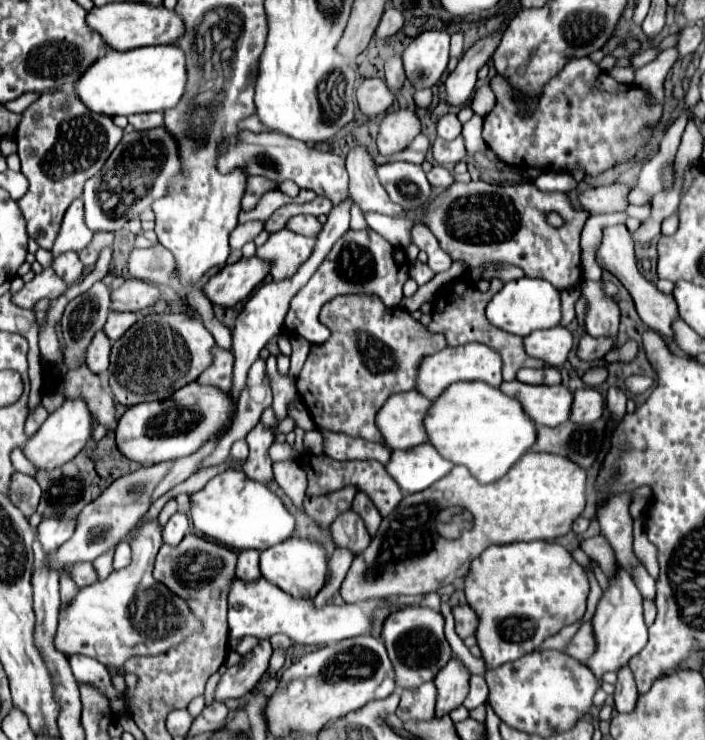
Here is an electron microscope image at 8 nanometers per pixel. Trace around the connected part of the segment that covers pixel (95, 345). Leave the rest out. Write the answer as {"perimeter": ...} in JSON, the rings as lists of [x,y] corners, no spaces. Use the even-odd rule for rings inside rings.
{"perimeter":[[[97,332],[93,342],[87,348],[87,366],[95,374],[107,372],[109,366],[109,352],[111,352],[111,340],[105,332]]]}

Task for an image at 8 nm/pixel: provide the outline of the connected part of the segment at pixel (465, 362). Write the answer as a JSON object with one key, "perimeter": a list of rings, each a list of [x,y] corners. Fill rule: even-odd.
{"perimeter":[[[471,342],[471,344],[463,344],[463,346],[455,346],[455,348],[445,348],[437,354],[425,356],[419,362],[419,376],[415,382],[415,390],[423,396],[427,396],[429,400],[435,400],[449,384],[459,382],[459,380],[483,380],[485,384],[493,384],[499,386],[503,382],[501,378],[501,358],[495,350]]]}

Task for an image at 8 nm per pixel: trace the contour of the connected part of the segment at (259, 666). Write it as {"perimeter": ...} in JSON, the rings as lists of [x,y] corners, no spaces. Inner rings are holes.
{"perimeter":[[[263,638],[261,644],[245,654],[245,658],[239,662],[239,666],[227,668],[227,672],[221,676],[217,688],[215,688],[215,702],[225,700],[237,700],[251,692],[251,688],[259,682],[263,672],[269,666],[269,658],[273,654],[273,648],[269,644],[269,638]]]}

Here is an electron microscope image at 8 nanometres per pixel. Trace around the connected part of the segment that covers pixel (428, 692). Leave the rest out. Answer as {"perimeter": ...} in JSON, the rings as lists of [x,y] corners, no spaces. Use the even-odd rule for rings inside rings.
{"perimeter":[[[425,682],[415,690],[405,690],[401,694],[399,708],[395,712],[399,720],[431,720],[435,716],[435,684]]]}

